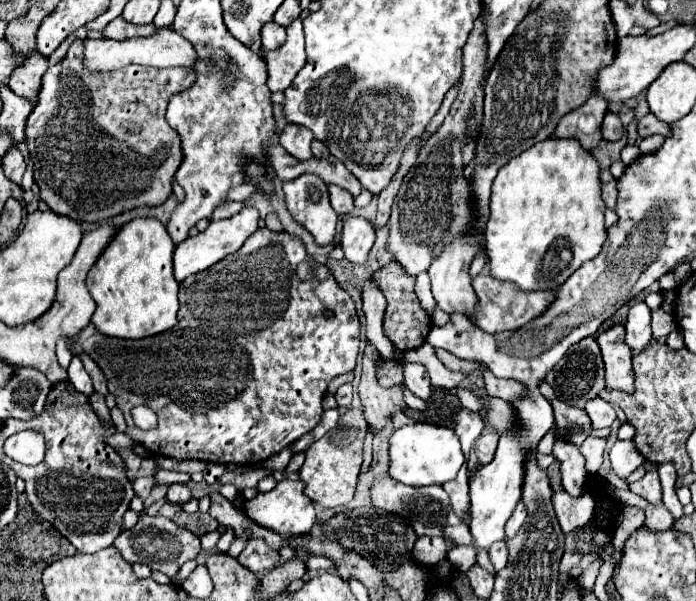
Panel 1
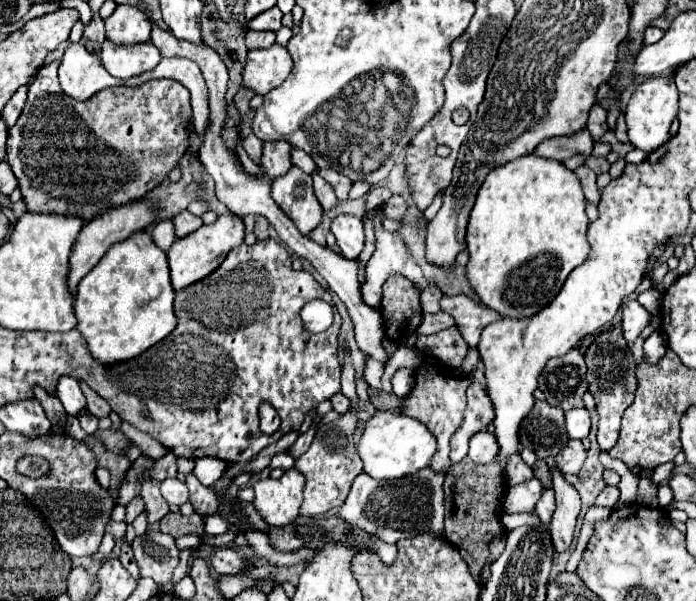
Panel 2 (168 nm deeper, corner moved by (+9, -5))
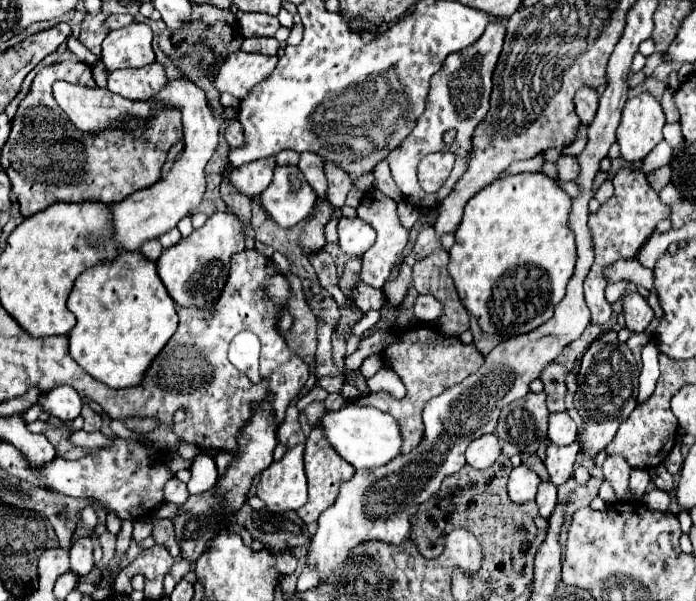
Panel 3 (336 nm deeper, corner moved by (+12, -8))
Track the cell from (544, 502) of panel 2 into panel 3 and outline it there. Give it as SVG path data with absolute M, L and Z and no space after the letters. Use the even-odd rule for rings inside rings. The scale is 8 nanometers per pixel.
M542 481L538 485L538 493L536 493L536 503L540 507L540 515L542 517L550 517L554 507L556 507L556 487L548 481Z

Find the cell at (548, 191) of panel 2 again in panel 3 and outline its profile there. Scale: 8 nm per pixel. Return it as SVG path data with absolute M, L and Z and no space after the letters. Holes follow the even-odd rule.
M520 173L496 179L468 201L454 233L456 243L450 249L448 273L462 305L476 317L484 333L498 333L510 339L540 327L552 317L556 303L564 297L576 263L574 233L568 229L570 205L572 199L558 187L556 179L544 173Z

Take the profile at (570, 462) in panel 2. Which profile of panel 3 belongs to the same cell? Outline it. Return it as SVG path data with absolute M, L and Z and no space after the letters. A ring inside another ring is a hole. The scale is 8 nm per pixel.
M572 443L568 447L558 447L558 445L548 445L546 449L546 459L544 465L550 473L550 481L554 485L562 485L572 477L574 471L574 461L578 455L578 443Z

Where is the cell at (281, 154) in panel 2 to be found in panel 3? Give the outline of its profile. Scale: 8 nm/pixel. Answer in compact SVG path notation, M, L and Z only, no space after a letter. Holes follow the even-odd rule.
M268 157L264 161L252 161L248 165L236 167L226 177L238 193L244 193L246 197L254 199L270 185L272 175L274 175L274 167L276 167L274 157Z

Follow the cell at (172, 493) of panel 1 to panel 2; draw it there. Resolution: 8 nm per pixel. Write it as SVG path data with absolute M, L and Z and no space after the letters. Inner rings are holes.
M167 478L161 482L161 494L167 500L167 504L175 504L181 506L189 500L189 490L183 482L179 482L177 478Z

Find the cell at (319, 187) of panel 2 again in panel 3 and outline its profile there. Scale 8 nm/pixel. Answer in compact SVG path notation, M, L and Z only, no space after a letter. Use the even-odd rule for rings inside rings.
M300 153L298 167L304 173L306 181L310 183L310 187L316 191L316 195L324 195L328 187L324 175L324 161L320 161L320 157L316 157L314 153Z

